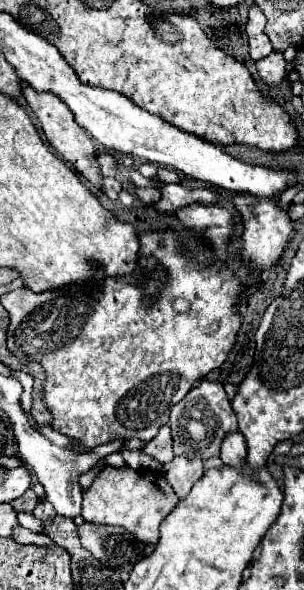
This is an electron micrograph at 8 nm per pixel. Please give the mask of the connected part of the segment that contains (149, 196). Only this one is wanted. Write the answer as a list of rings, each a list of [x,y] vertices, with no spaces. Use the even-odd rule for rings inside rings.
[[[137,188],[135,190],[135,196],[139,198],[139,200],[143,200],[143,202],[157,202],[159,198],[161,198],[161,192],[157,190],[157,188]]]

